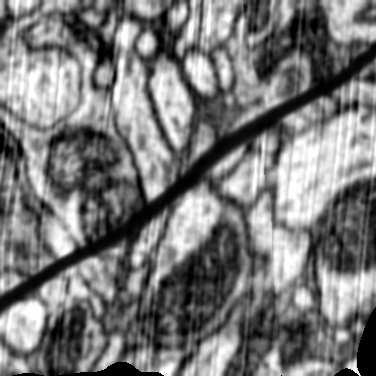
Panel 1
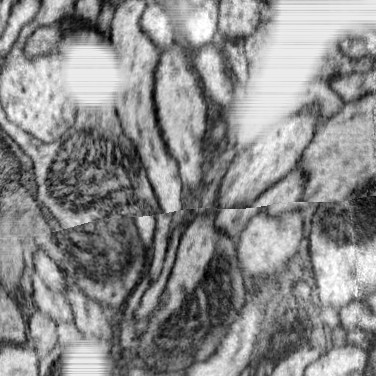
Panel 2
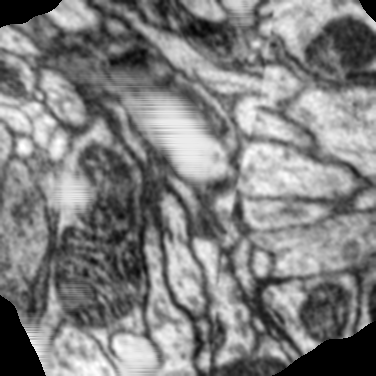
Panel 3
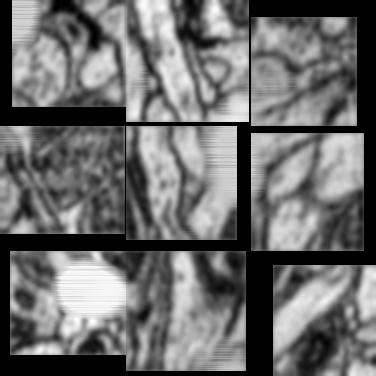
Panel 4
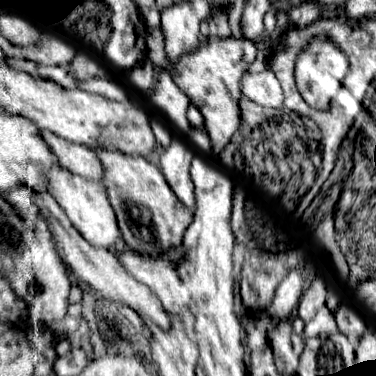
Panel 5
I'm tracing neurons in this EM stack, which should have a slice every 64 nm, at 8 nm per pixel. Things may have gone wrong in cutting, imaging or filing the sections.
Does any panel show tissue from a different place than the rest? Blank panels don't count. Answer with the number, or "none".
none

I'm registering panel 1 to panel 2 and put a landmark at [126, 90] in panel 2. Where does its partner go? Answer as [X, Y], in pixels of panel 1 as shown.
[125, 94]

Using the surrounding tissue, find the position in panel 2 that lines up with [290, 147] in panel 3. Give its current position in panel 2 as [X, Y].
[302, 157]

